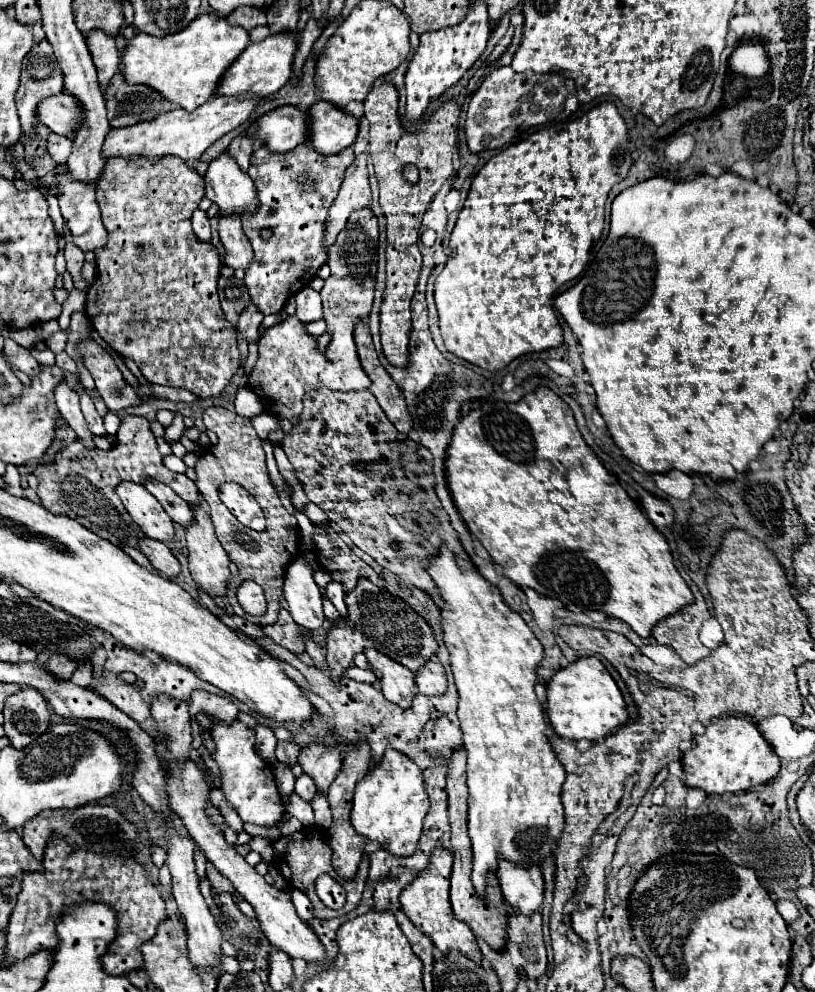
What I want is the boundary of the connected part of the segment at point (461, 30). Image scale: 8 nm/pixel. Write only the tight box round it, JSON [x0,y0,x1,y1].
[405,5,489,121]

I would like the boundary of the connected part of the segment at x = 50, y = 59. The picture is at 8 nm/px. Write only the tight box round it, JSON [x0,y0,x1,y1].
[15,39,65,139]

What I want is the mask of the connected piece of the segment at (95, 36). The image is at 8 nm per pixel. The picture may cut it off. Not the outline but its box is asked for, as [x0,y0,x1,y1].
[87,31,121,91]

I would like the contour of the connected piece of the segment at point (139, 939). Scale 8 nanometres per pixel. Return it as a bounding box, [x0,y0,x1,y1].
[3,837,167,975]

